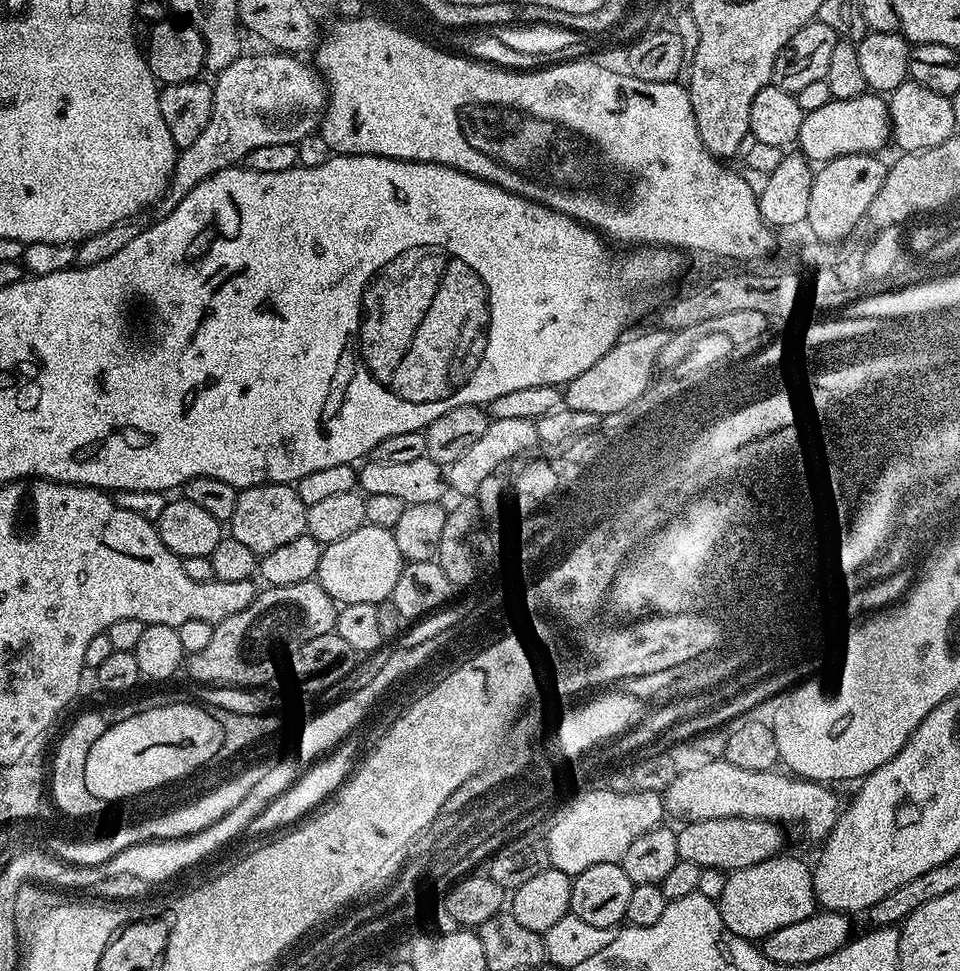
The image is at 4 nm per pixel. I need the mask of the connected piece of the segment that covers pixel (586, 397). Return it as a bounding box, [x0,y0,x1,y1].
[564,327,675,418]

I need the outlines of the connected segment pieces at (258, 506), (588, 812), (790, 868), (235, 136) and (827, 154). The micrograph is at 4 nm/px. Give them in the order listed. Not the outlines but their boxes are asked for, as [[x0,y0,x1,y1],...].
[[230,484,307,558],[542,786,665,878],[718,854,818,942],[162,50,326,212],[798,94,891,162]]

